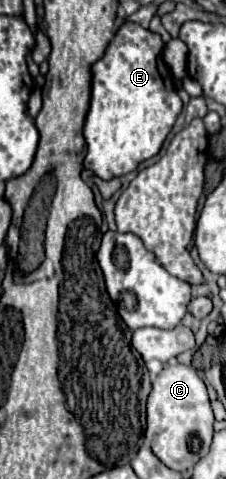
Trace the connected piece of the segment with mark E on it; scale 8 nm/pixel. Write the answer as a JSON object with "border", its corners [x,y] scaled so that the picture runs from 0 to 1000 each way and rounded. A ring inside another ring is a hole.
{"border":[[[558,44],[487,86],[469,115],[407,140],[407,207],[372,261],[372,349],[442,374],[558,365],[611,340],[681,328],[805,232],[805,207],[779,194],[717,106],[708,73]]]}

